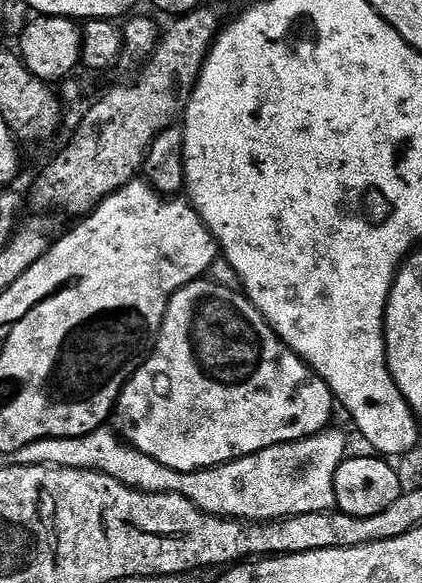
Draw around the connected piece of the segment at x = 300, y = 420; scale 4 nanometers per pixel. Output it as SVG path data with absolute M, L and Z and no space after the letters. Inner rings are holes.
M204 277L182 287L169 301L163 327L155 341L155 349L147 356L147 360L139 367L135 376L123 386L123 392L119 395L119 402L116 403L113 412L113 423L118 434L132 447L145 453L145 457L153 457L153 461L174 471L204 471L206 467L220 467L222 463L232 463L235 459L249 457L273 445L296 443L298 439L308 439L311 435L317 435L330 424L327 422L331 419L331 410L336 410L336 407L337 400L331 394L327 382L321 376L313 374L311 368L283 344L279 334L267 324L266 317L252 305L246 294L225 289L212 283L210 278Z

